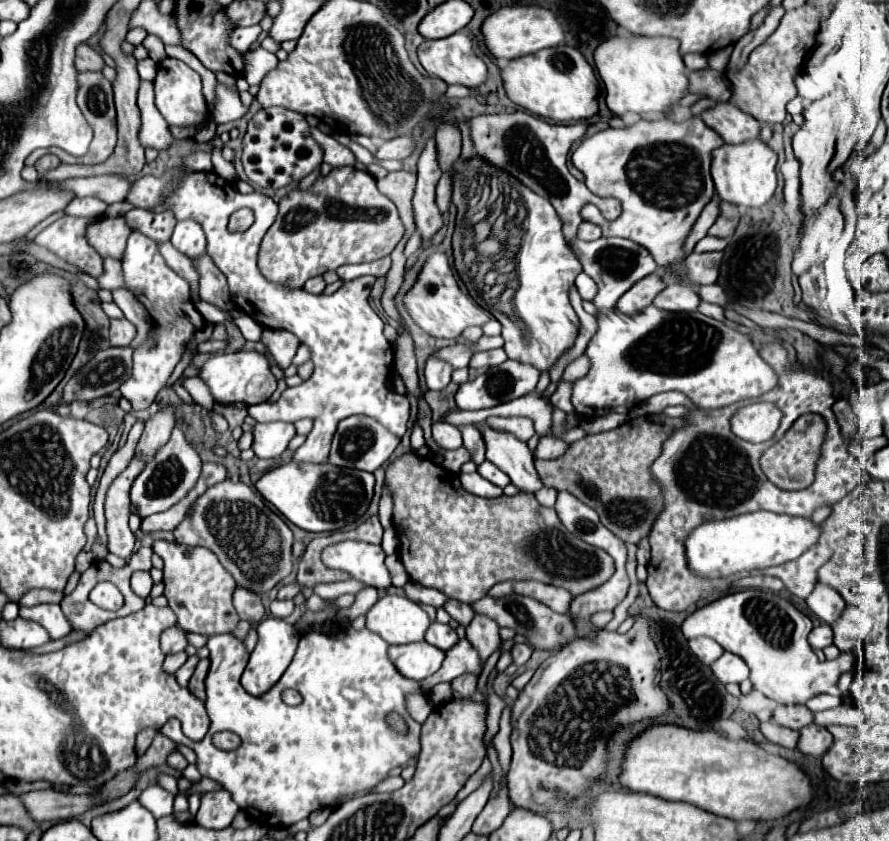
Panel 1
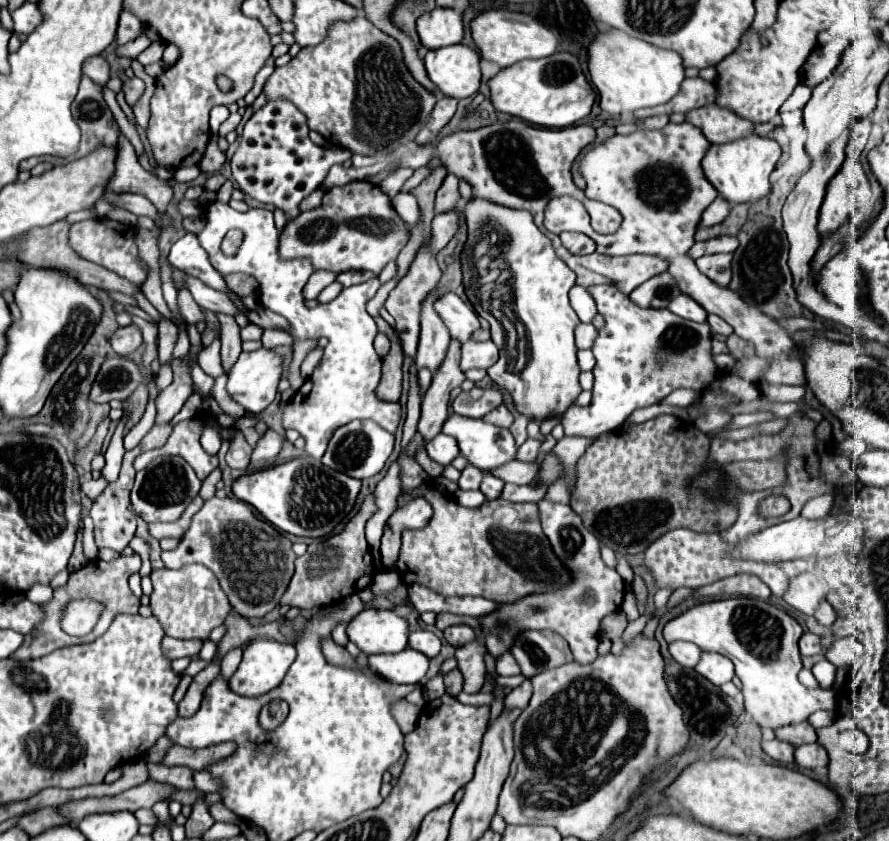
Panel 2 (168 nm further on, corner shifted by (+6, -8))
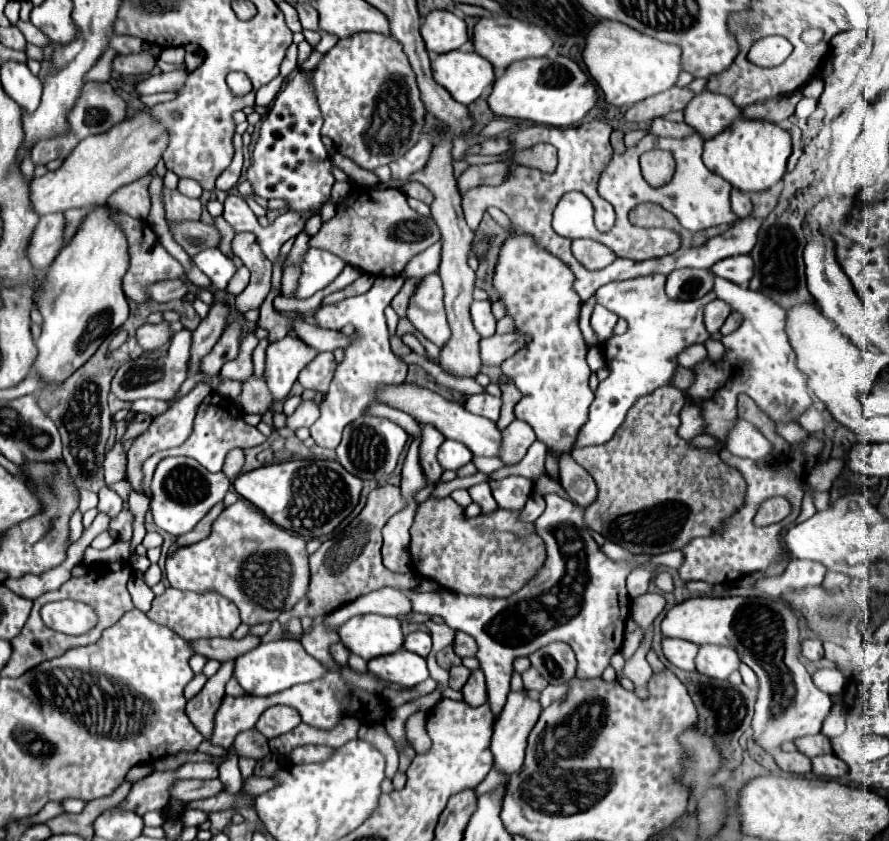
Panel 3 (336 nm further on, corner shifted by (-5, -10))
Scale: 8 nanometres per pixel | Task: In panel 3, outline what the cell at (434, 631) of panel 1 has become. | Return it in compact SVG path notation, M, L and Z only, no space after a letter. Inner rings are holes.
M409 632L405 642L403 642L403 648L413 652L413 654L419 654L423 658L427 658L427 654L431 652L431 636L427 632Z

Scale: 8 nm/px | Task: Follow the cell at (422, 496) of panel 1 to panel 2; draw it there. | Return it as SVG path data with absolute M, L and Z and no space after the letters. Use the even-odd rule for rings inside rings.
M422 484L404 494L404 500L426 498L434 510L430 522L420 530L402 532L402 548L394 570L404 584L422 584L446 598L452 596L482 596L496 602L516 602L528 594L554 592L572 582L572 572L564 568L564 562L552 552L550 542L544 536L540 524L538 504L512 504L506 500L488 500L480 508L464 508L450 494L440 492L432 484Z

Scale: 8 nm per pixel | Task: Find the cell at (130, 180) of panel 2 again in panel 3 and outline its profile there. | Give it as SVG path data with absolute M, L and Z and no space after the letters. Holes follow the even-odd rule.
M163 190L165 192L165 210L169 222L185 222L185 220L199 220L201 218L201 202L187 198L179 192Z

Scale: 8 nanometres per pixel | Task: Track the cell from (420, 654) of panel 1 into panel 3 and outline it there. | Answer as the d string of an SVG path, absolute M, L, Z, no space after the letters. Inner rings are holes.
M397 650L395 654L373 658L367 662L367 668L381 680L395 682L401 686L417 686L429 678L425 658L409 650Z

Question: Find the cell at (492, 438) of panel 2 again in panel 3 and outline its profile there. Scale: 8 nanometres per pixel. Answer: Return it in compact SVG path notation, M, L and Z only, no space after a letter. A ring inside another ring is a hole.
M403 382L403 386L383 386L383 390L377 390L375 392L375 402L391 406L391 408L397 408L401 412L407 412L421 426L425 426L425 424L435 426L445 438L465 444L475 456L495 456L499 452L501 432L495 426L495 422L491 422L491 420L487 420L483 416L471 414L469 410L465 410L465 406L461 406L457 402L449 402L443 396L439 396L437 392L431 392L431 390L421 388L417 384Z

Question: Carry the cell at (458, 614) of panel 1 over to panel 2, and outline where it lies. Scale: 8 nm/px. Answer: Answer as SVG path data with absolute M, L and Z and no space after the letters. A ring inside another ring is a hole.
M456 624L456 626L450 626L444 630L444 638L454 646L458 648L460 644L466 644L470 640L474 640L474 630L468 626L468 624Z

